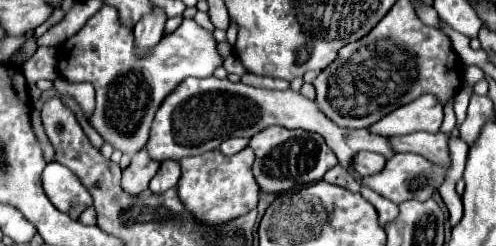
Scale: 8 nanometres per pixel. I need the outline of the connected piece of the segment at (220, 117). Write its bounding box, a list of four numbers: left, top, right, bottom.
[146,77,394,171]

